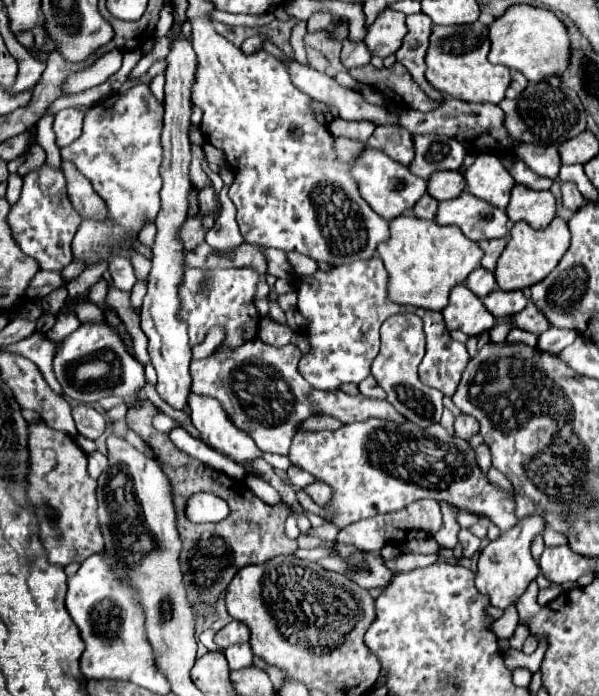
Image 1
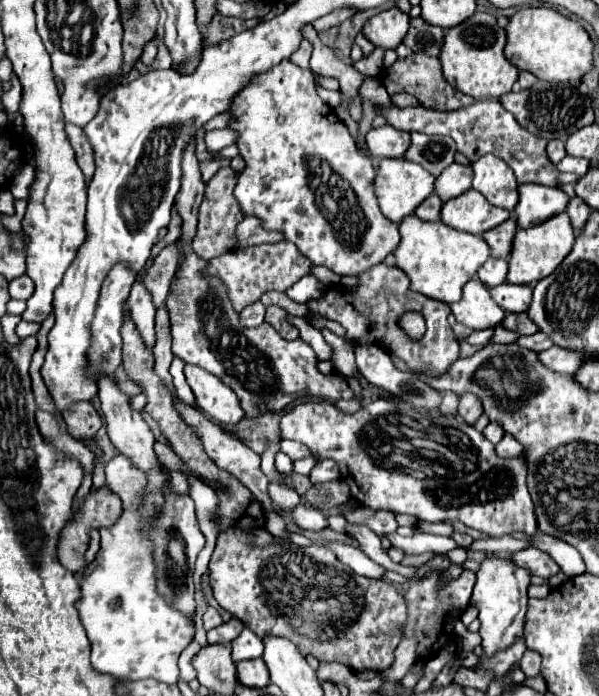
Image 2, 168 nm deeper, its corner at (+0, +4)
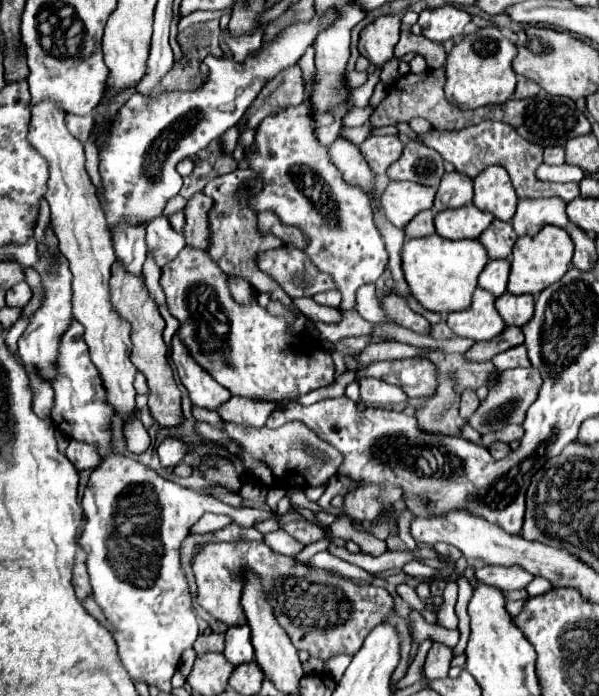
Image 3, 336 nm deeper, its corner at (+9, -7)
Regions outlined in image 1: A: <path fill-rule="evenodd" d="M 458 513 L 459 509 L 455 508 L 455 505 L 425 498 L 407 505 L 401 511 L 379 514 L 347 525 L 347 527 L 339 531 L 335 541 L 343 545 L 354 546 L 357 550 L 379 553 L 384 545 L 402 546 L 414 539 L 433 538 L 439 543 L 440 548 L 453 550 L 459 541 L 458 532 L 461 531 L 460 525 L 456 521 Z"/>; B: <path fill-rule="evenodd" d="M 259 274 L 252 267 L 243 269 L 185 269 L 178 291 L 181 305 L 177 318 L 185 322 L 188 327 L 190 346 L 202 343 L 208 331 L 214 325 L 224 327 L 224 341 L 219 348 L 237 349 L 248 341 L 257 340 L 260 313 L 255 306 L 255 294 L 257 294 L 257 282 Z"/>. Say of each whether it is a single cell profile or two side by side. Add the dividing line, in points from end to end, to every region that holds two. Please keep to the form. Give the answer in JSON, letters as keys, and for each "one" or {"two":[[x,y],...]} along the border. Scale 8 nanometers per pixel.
{"A":{"two":[[439,502],[441,525],[433,534],[433,538]]},"B":"one"}

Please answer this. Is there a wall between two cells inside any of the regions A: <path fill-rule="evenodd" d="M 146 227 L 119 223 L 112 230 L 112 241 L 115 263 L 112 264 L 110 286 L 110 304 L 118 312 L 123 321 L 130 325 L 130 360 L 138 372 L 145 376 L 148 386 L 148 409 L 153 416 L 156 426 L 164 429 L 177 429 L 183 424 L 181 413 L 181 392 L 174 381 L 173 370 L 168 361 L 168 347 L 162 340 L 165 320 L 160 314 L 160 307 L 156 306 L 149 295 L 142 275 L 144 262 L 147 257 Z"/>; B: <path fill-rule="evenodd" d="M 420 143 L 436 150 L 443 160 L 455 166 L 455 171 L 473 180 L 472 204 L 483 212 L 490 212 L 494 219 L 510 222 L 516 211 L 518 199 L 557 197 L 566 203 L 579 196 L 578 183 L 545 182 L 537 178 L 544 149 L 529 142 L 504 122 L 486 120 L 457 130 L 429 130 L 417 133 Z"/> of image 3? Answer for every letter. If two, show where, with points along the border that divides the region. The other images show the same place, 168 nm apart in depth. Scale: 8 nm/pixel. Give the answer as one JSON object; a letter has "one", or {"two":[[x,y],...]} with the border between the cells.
{"A":{"two":[[115,263],[118,263],[131,275],[141,275]]},"B":{"two":[[471,178],[482,168],[491,164],[498,164],[506,172],[518,198]]}}

